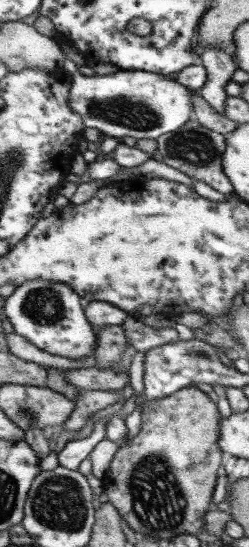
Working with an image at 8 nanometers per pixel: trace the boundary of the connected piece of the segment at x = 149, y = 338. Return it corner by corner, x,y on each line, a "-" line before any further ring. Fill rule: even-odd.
135,316
128,317
120,326
123,328
126,343
131,344
136,351
145,352
177,338
174,328
153,329

